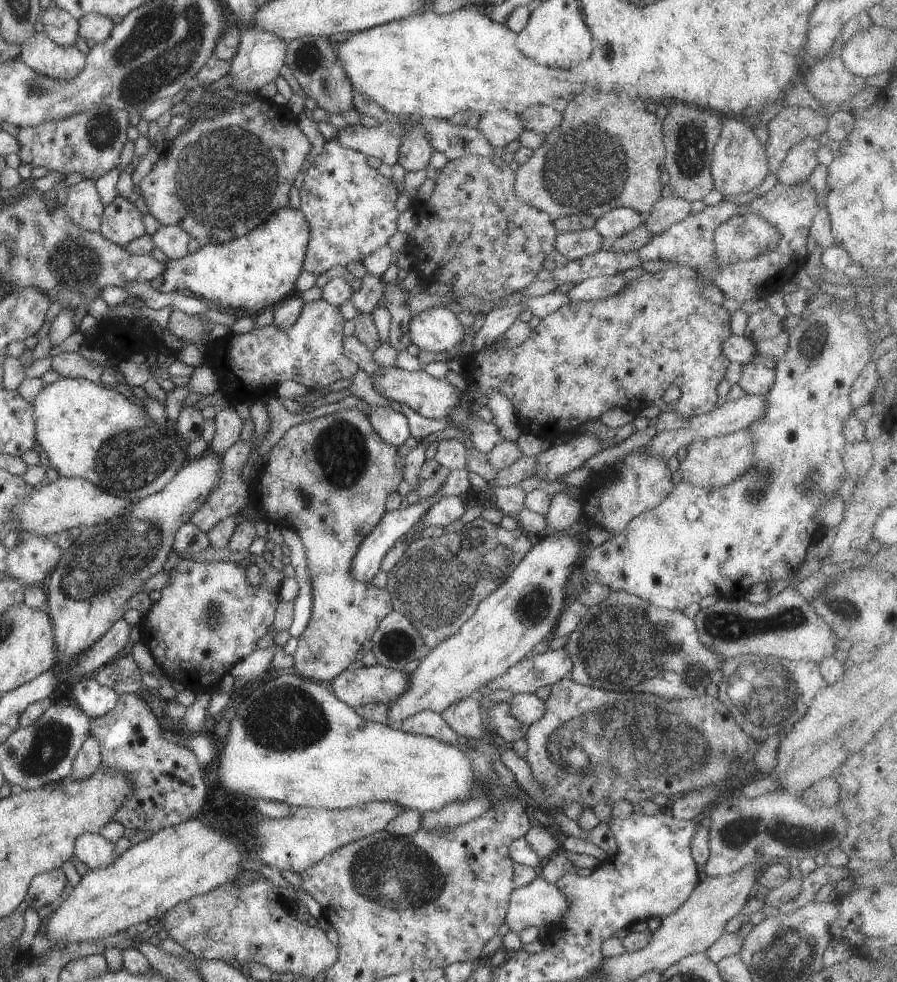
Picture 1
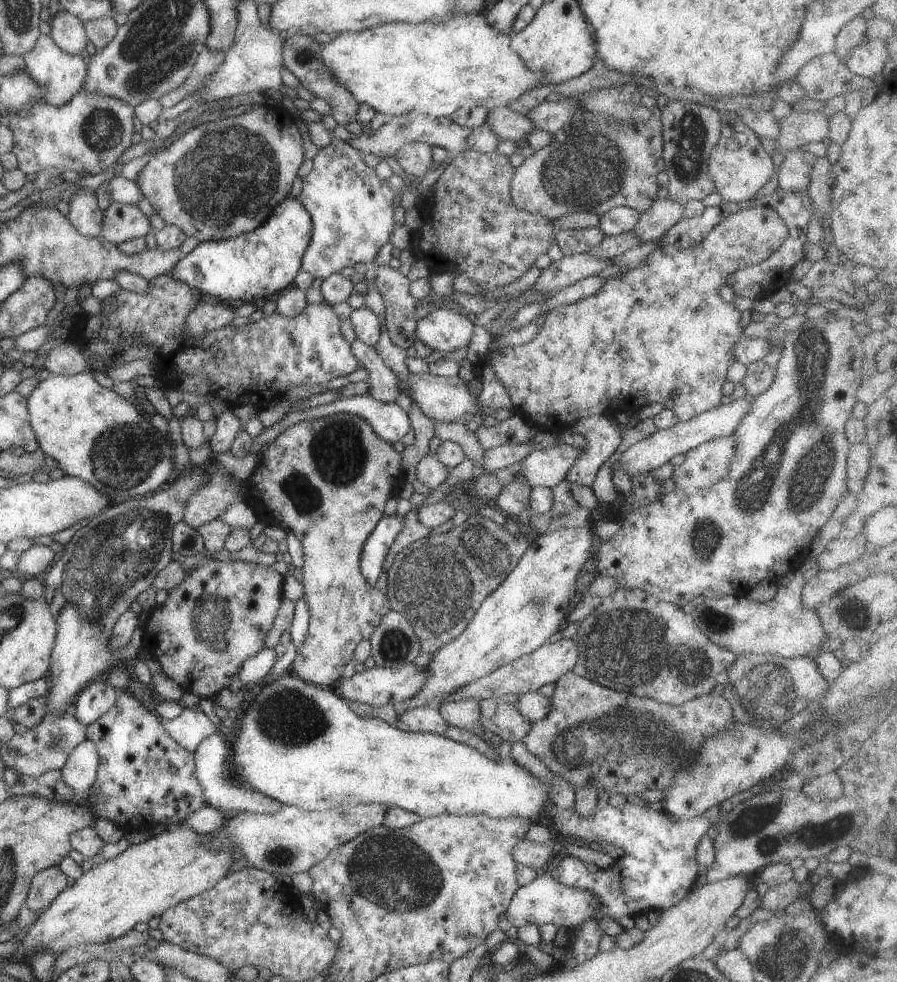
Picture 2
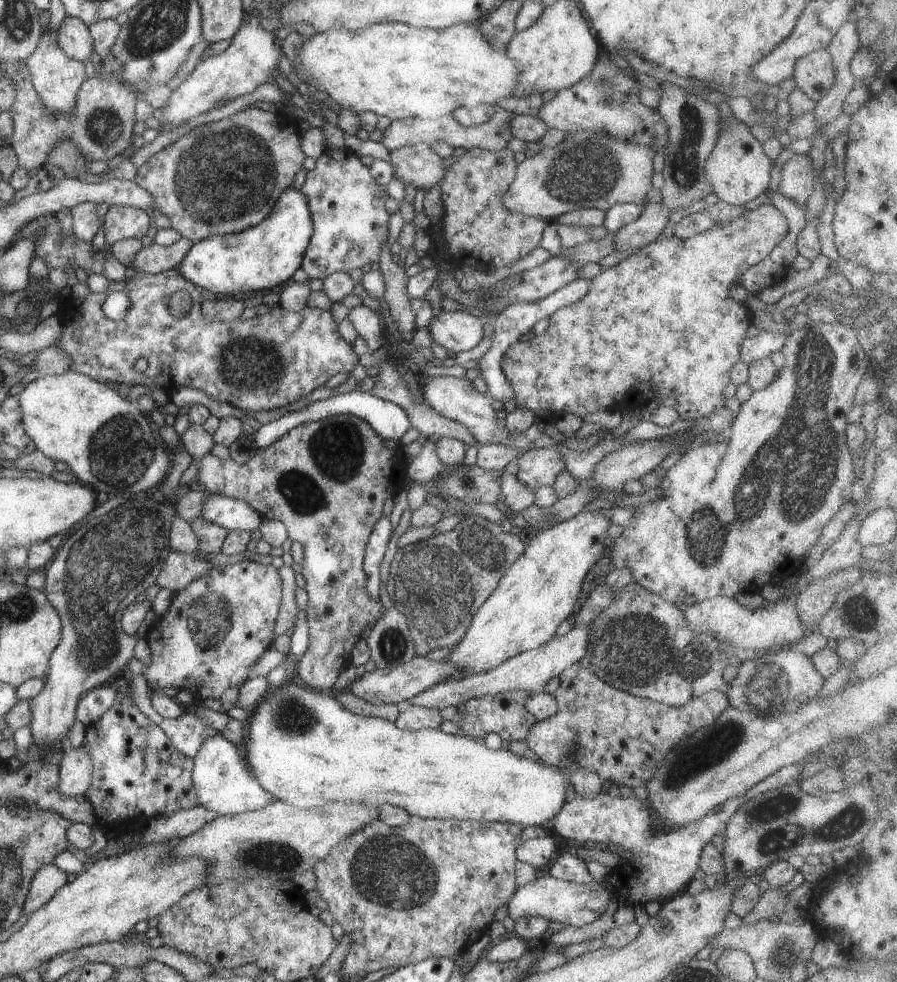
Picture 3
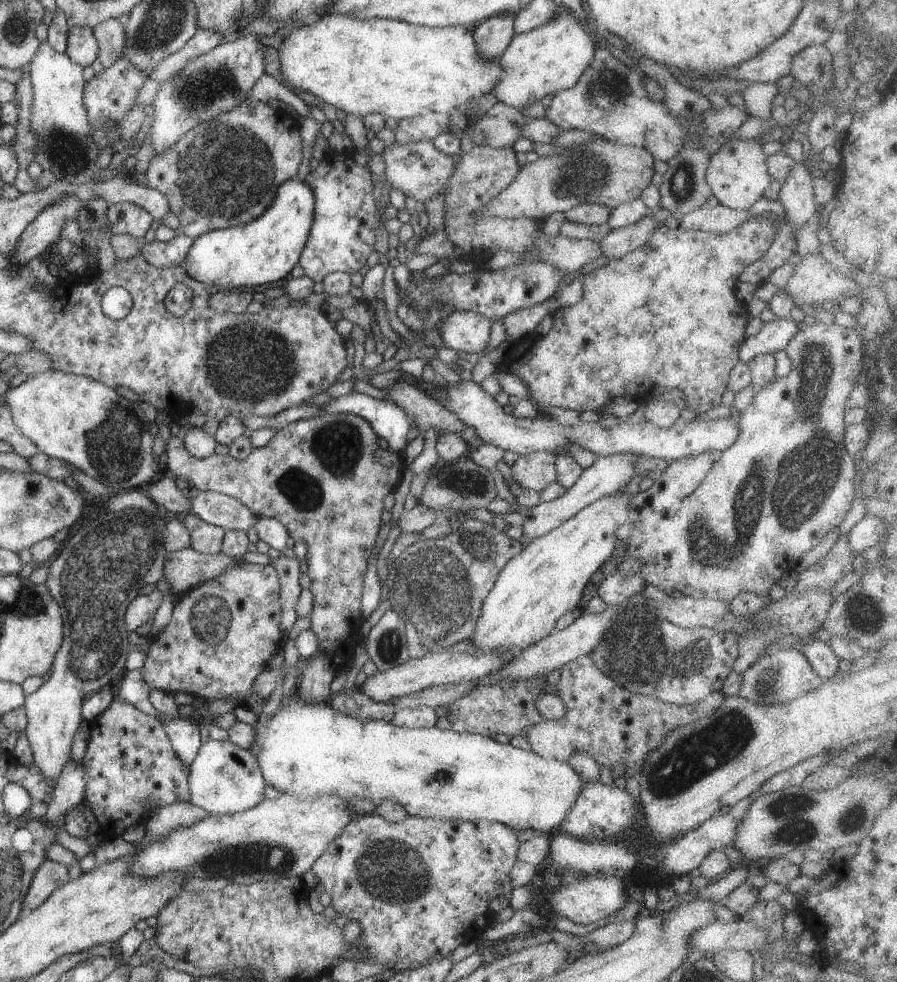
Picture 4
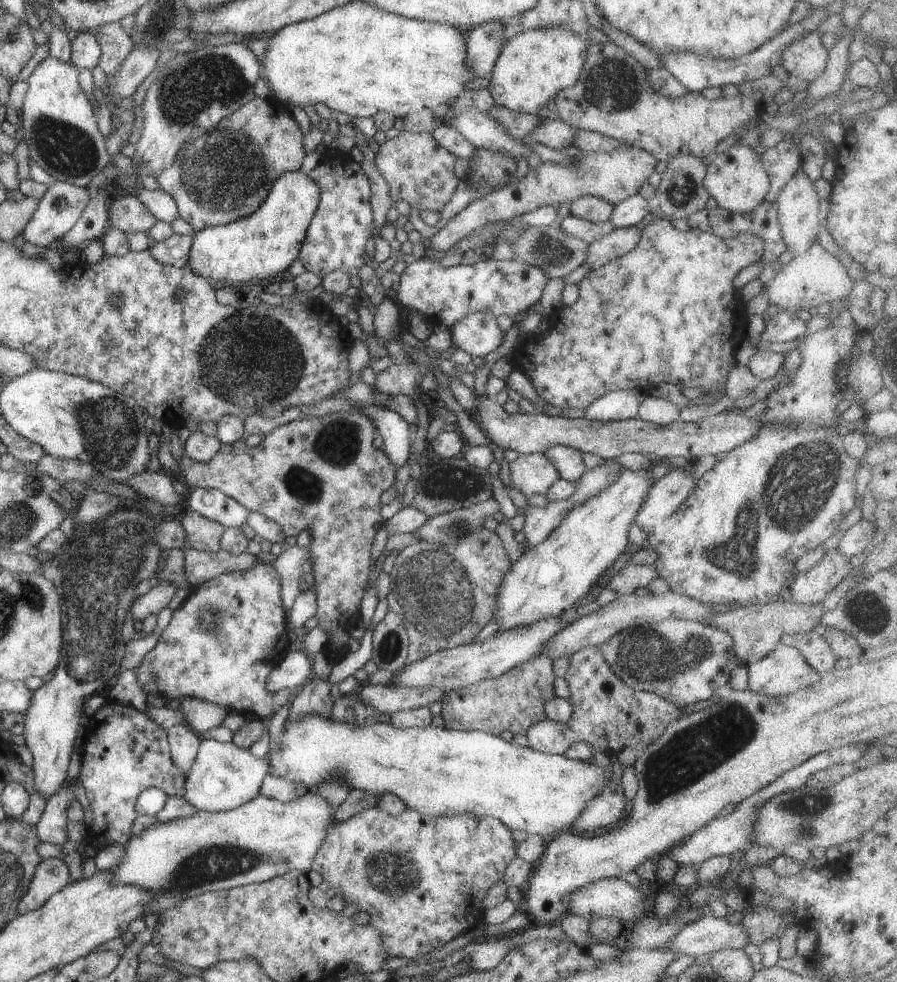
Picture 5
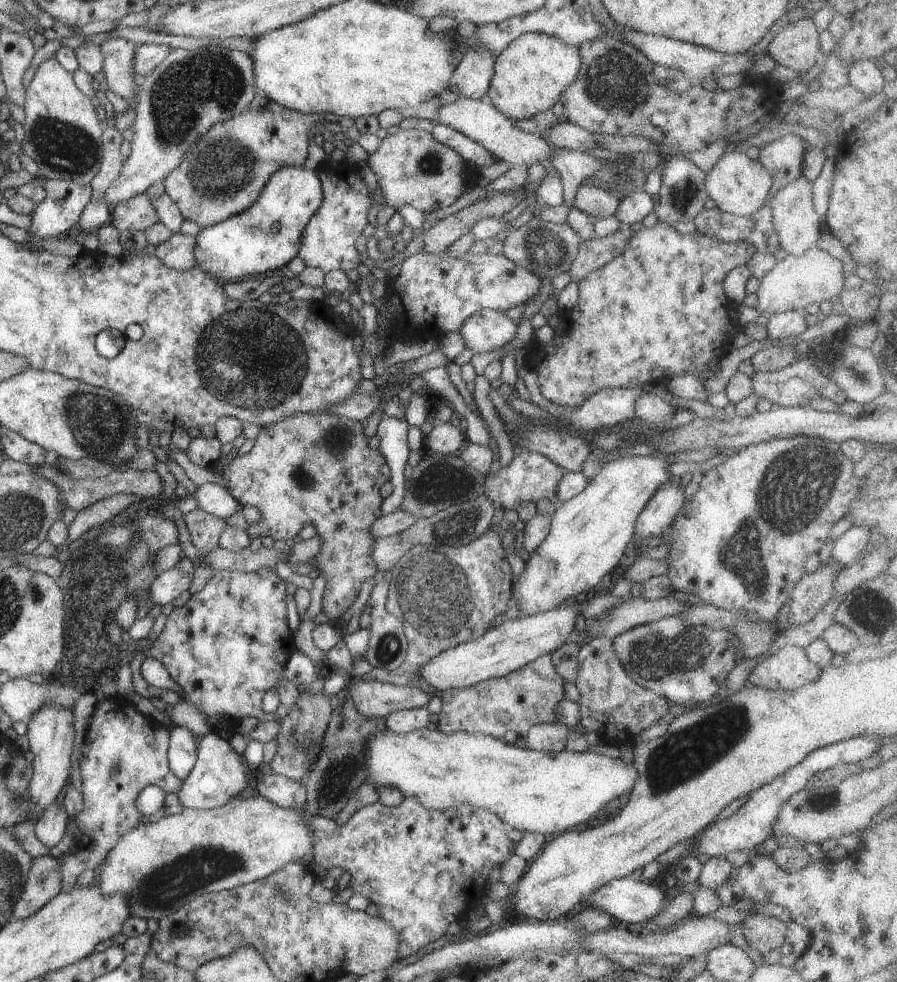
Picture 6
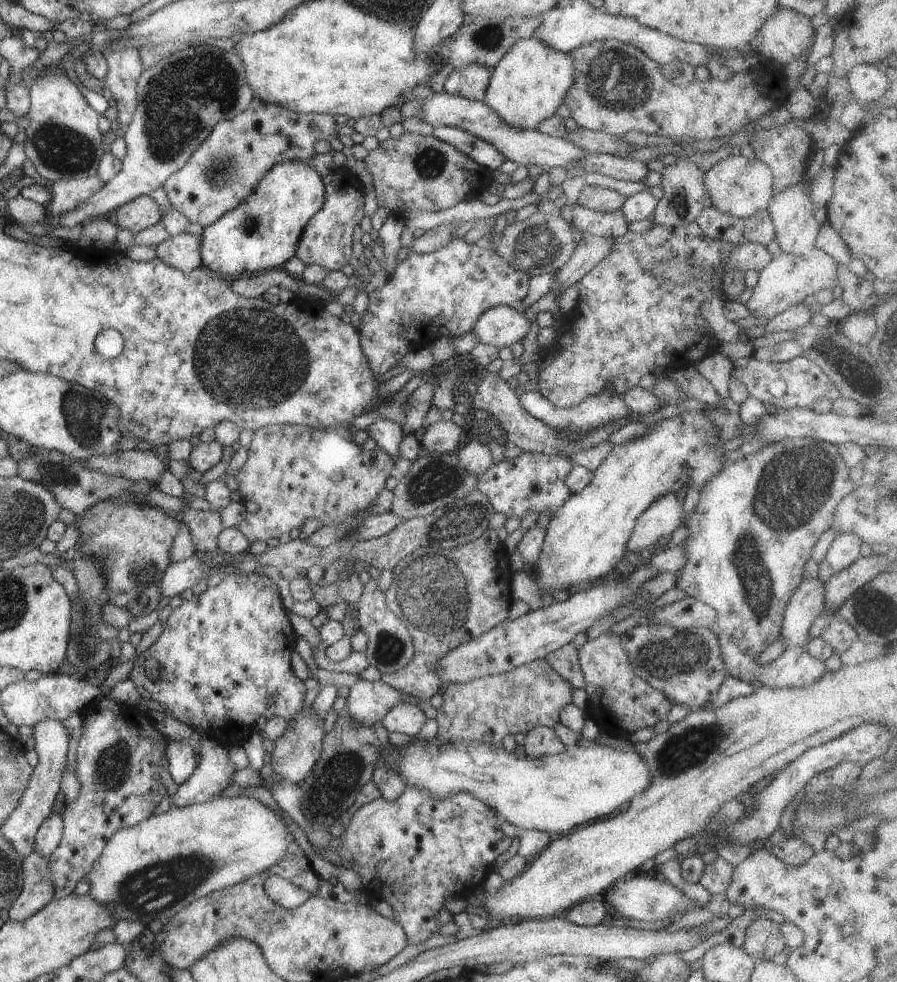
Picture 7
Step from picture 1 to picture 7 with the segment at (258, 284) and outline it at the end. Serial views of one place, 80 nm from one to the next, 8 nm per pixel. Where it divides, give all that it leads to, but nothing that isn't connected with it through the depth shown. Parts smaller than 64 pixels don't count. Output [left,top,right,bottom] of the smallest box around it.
[198,162,325,276]

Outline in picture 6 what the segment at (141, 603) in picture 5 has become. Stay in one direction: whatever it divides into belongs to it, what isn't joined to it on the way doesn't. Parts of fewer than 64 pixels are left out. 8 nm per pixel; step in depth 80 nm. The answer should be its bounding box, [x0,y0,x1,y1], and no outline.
[147,567,189,606]

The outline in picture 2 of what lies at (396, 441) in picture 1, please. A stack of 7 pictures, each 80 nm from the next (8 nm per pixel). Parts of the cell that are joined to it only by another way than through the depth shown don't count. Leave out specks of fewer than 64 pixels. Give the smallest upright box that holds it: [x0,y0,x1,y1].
[256,393,410,446]

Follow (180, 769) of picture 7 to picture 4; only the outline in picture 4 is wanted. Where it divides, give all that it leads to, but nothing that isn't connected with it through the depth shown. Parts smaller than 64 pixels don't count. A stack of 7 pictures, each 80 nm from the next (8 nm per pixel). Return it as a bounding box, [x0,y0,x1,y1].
[159,718,201,765]

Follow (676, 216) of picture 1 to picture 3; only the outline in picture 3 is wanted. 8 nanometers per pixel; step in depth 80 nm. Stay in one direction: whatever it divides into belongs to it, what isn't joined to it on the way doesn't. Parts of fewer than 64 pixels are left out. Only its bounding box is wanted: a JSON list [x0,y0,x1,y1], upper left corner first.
[612,201,673,251]

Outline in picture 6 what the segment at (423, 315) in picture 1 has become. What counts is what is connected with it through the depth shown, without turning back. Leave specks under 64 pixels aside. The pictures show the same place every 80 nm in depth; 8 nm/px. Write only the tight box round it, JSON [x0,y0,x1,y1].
[460,309,517,354]

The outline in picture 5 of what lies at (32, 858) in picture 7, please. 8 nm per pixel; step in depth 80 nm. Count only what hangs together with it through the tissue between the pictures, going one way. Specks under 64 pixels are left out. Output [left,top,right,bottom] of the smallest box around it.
[17,859,69,915]

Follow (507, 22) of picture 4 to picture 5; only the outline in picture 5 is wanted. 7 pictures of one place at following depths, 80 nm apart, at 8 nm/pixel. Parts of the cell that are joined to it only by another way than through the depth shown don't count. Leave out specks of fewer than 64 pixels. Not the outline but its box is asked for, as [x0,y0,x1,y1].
[464,21,505,90]

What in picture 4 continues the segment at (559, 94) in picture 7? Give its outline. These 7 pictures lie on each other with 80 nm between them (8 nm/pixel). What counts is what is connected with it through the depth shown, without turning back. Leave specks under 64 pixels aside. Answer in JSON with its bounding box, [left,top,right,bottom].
[491,11,598,109]

